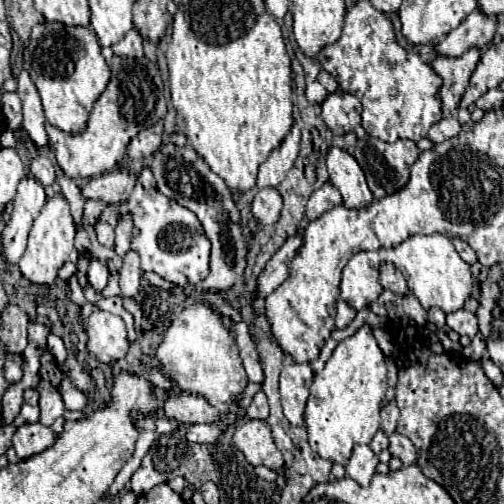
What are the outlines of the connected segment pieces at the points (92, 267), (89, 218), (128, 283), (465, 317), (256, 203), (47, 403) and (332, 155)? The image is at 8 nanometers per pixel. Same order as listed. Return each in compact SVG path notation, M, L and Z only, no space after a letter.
M94 259L94 261L90 261L86 277L88 283L90 283L96 291L102 291L102 289L106 287L106 283L108 283L110 271L108 271L108 267L106 267L102 261L96 261L96 259Z
M90 199L90 201L86 201L86 205L84 205L84 223L88 225L88 223L96 223L96 219L100 217L100 213L106 209L108 205L104 203L104 201L94 201L94 199Z
M130 249L124 255L124 265L120 269L120 289L124 297L134 297L140 289L140 261L138 261L138 253L134 253L134 249Z
M458 309L454 313L446 315L446 325L454 329L458 335L468 335L470 339L478 333L478 319L474 313L466 309Z
M274 187L260 189L260 193L252 201L252 213L258 223L262 225L274 225L280 217L282 209L282 197Z
M42 381L38 385L38 391L40 391L40 411L42 411L40 423L42 425L50 427L52 421L58 419L58 417L64 417L68 421L80 421L80 419L84 419L84 413L78 413L78 411L72 413L72 411L64 409L62 397L60 397L58 389L52 387L48 381Z
M332 147L326 157L330 183L342 193L344 205L352 209L360 209L372 203L372 191L366 185L364 171L356 163L356 159L340 147Z

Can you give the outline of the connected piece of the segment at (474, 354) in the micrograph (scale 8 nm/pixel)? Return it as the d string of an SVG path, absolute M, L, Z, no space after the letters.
M480 333L472 339L472 343L468 347L462 349L462 355L468 357L468 359L478 359L478 357L486 355L486 343L484 343L484 339L482 339Z

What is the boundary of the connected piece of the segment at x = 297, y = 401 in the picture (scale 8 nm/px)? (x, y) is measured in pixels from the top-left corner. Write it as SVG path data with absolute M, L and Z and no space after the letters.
M290 355L284 357L284 369L280 375L280 395L286 419L292 425L304 425L304 407L310 395L314 371L310 363L296 363Z

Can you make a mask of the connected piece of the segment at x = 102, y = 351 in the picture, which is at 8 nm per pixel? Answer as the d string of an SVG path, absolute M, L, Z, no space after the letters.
M96 309L86 321L88 343L86 349L102 363L114 363L124 359L130 347L126 325L122 317Z

